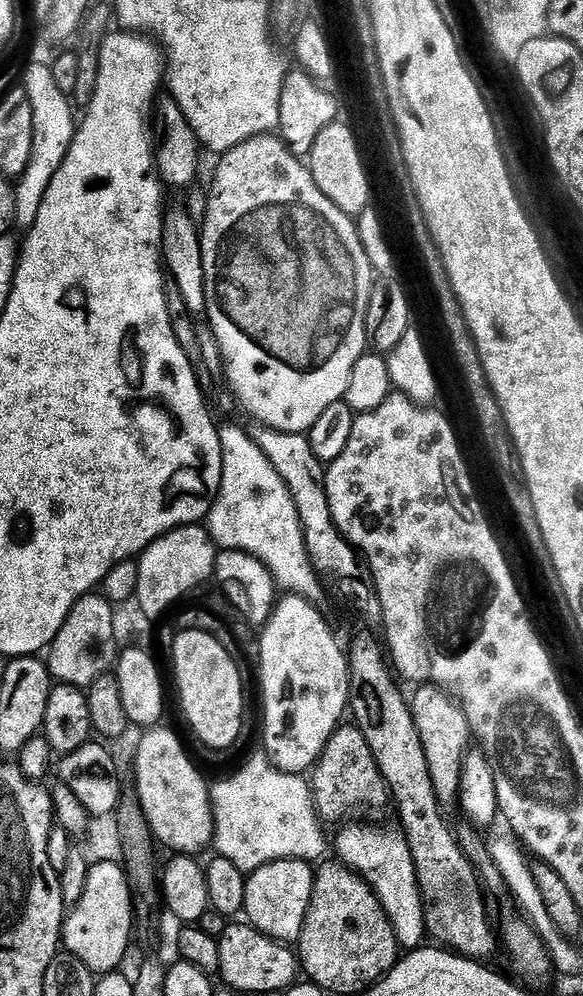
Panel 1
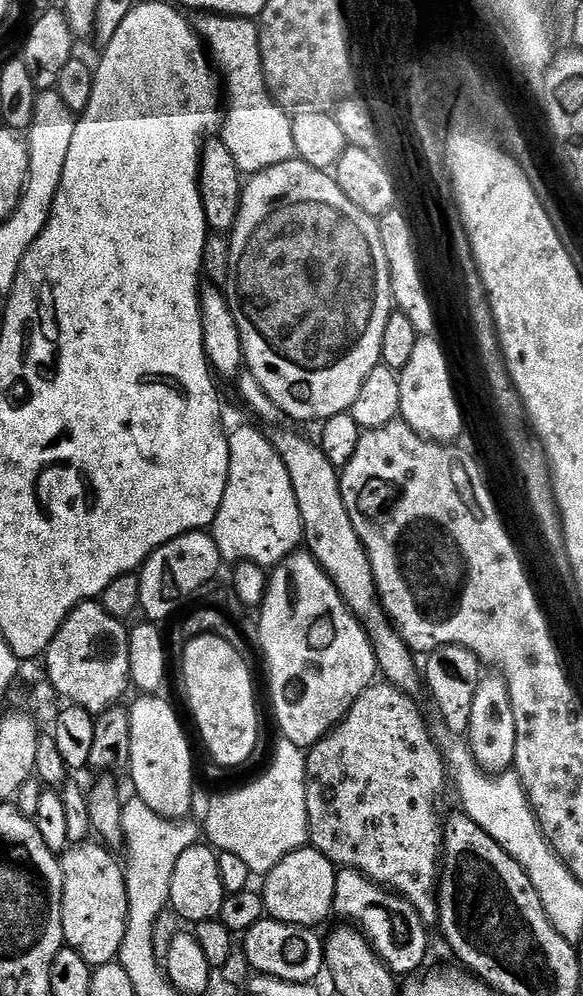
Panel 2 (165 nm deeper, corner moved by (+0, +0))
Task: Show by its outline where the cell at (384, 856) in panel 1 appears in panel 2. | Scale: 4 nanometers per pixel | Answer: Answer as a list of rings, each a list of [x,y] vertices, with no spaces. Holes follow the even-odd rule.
[[[344,870],[337,875],[336,894],[335,911],[349,916],[352,919],[349,921],[358,925],[377,956],[388,965],[389,972],[400,978],[407,977],[412,974],[407,972],[414,971],[427,958],[428,930],[416,909],[407,900],[377,886],[355,870]]]

